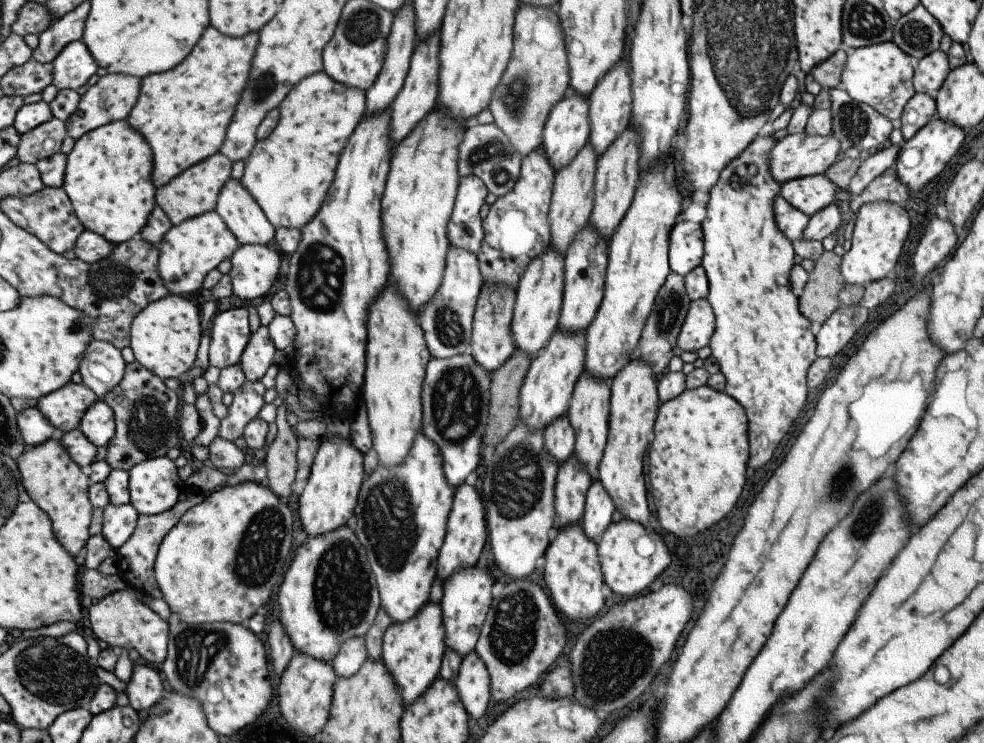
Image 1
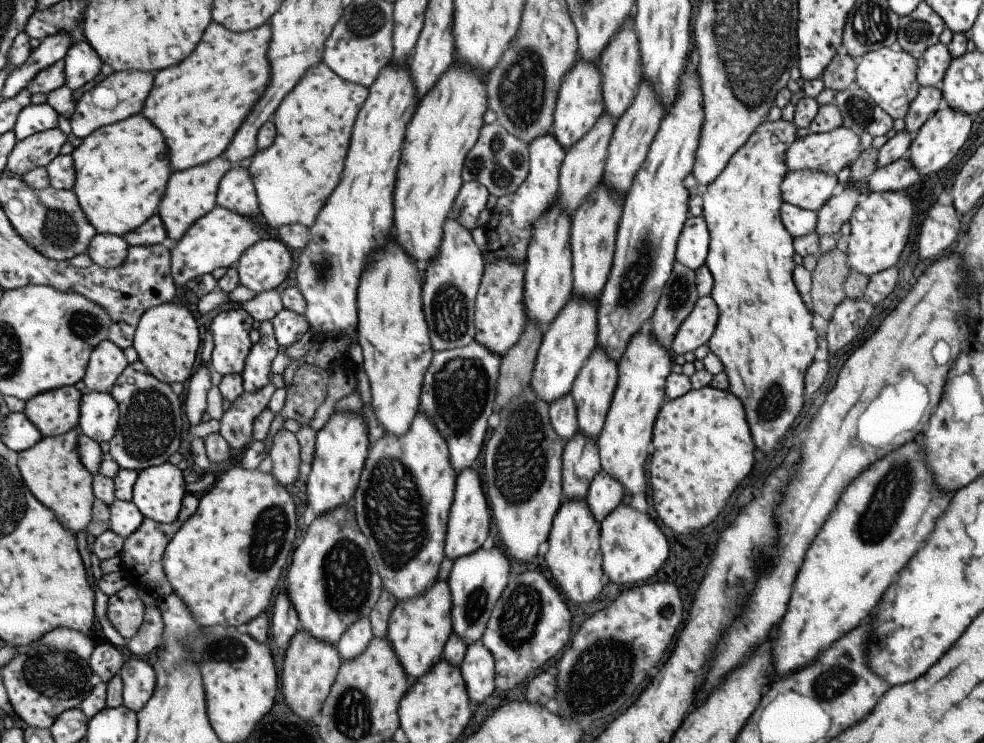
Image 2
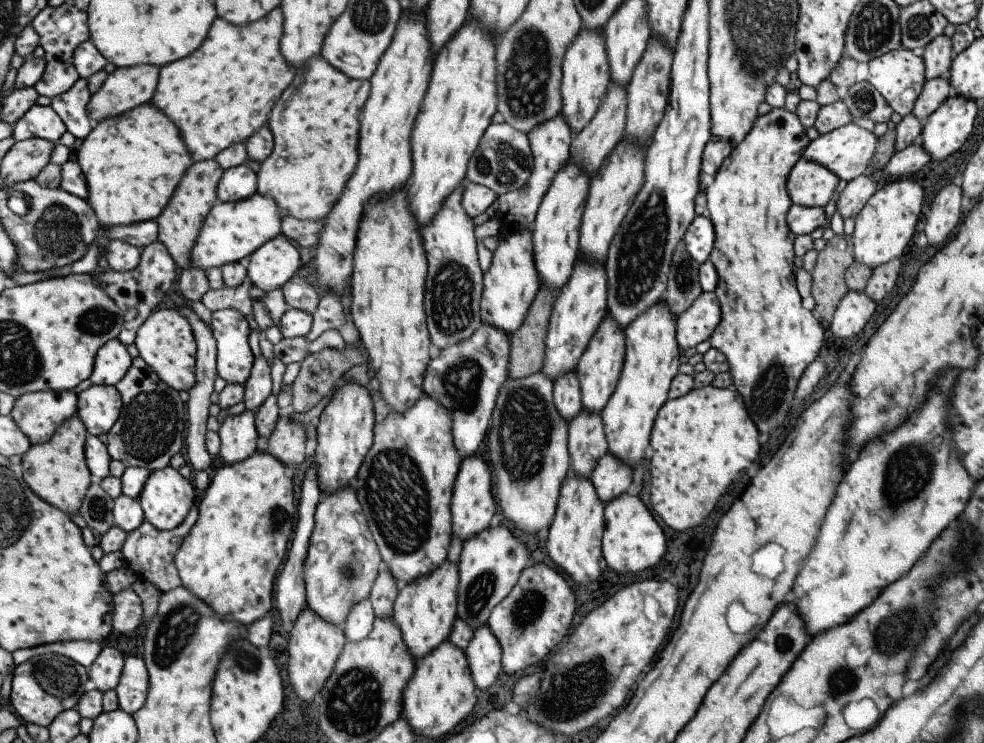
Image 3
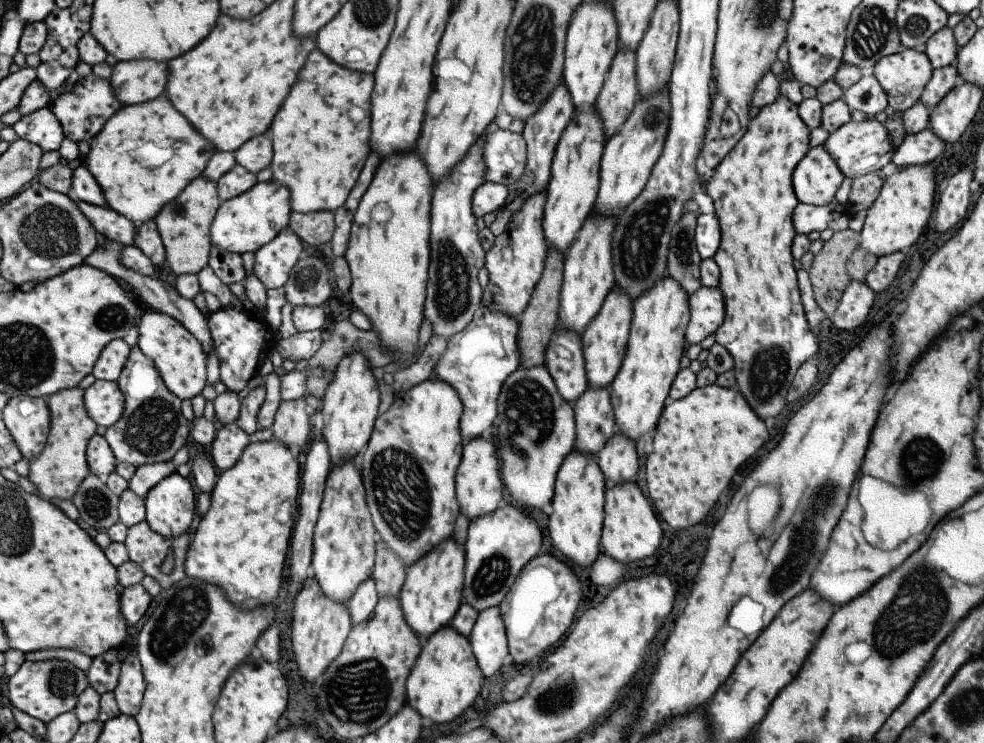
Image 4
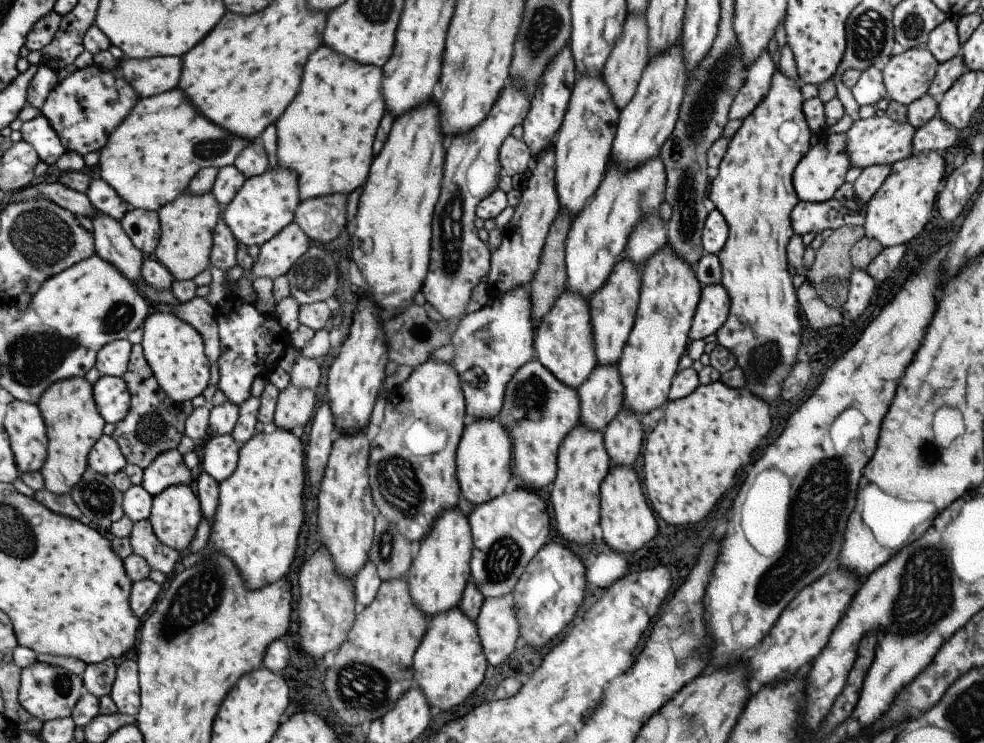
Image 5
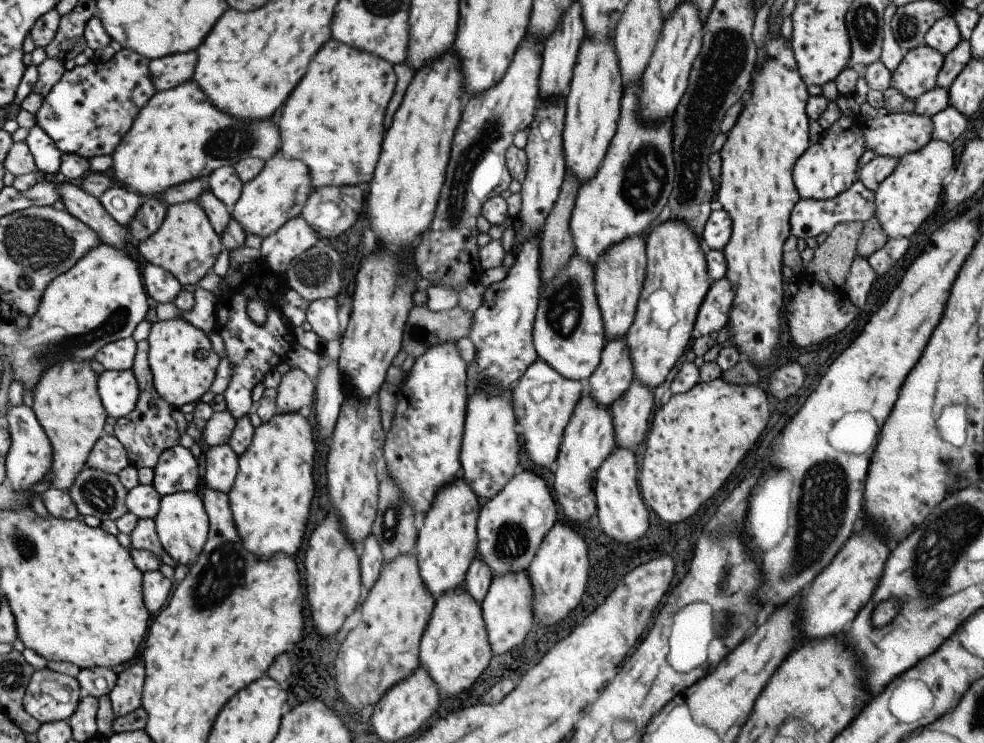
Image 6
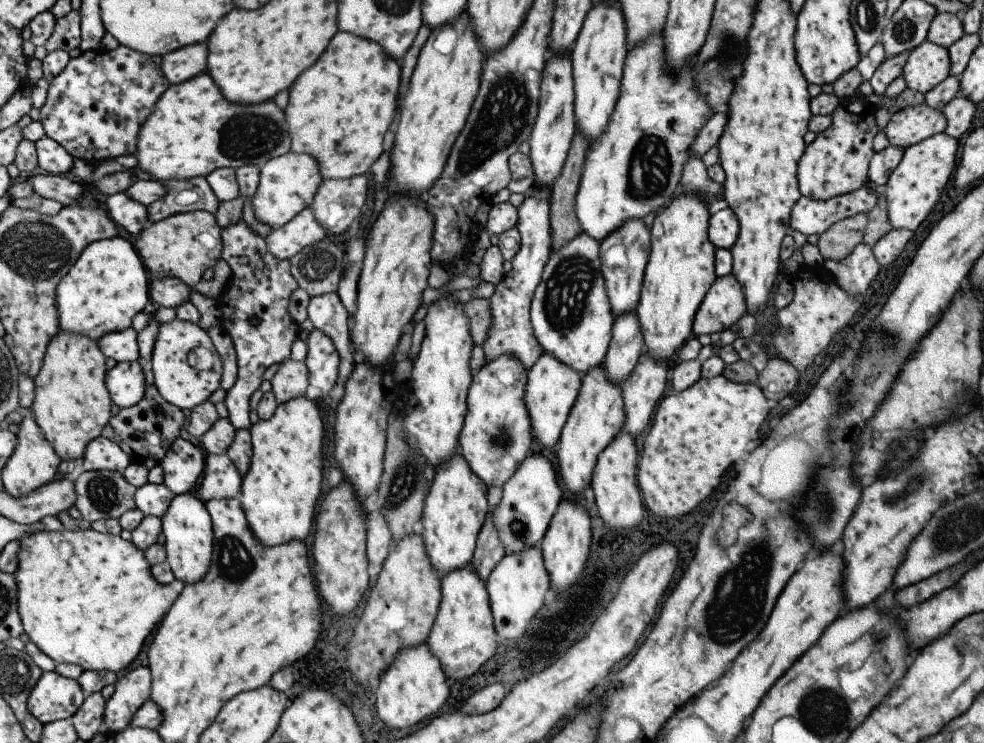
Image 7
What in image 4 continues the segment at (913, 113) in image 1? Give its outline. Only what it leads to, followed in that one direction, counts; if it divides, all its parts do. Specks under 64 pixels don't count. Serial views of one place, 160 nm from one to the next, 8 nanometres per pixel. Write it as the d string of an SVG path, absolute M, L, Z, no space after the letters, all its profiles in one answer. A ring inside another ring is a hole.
M949 65L940 69L933 69L930 79L923 87L919 101L927 108L928 112L937 106L937 103L949 90L959 82L959 74L956 71L956 66Z

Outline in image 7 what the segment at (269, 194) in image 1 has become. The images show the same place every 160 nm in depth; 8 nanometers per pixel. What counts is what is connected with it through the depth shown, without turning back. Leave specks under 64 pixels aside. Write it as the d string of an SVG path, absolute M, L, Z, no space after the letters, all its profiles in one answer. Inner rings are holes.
M337 32L325 52L319 56L319 60L302 72L289 90L285 120L289 126L290 151L303 152L313 157L323 179L347 179L367 172L367 168L381 154L381 136L397 110L397 86L399 68L385 51L379 48L379 44L351 33Z

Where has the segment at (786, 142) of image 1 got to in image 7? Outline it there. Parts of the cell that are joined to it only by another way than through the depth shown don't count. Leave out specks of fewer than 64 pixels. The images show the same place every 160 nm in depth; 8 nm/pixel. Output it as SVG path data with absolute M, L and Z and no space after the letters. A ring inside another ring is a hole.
M923 102L890 114L890 120L884 129L888 143L905 150L927 137L943 133L945 117L940 110Z

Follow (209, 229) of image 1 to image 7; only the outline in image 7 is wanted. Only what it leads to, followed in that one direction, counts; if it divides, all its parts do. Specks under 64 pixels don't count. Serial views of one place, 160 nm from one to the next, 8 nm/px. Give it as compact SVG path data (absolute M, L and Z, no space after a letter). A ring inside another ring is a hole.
M289 150L268 160L259 167L258 185L250 198L254 218L271 229L283 226L303 208L310 206L322 179L316 160L305 153L293 153Z

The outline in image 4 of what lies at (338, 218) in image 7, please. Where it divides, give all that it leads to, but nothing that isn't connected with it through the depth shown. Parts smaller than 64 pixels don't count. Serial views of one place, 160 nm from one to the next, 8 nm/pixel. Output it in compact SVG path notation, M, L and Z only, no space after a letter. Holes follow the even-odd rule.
M327 210L297 213L291 211L288 216L288 227L311 246L319 246L330 241L335 230L333 225L333 212Z

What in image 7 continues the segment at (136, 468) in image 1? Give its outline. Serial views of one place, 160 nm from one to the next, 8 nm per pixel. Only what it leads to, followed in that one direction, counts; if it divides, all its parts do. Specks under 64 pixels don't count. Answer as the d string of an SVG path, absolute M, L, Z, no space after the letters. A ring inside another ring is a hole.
M190 493L175 495L159 520L164 538L165 561L174 578L181 580L184 585L195 584L205 576L212 553L212 522L204 502Z

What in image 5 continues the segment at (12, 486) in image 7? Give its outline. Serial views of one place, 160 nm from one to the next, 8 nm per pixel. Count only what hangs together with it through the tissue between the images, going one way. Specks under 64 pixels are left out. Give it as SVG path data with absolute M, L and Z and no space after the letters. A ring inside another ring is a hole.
M15 399L7 406L2 424L9 433L20 474L41 472L48 457L50 437L39 405Z

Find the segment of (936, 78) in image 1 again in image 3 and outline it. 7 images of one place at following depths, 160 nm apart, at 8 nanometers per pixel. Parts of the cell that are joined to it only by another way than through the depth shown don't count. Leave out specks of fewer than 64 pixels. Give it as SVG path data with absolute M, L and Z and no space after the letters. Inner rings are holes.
M940 35L923 48L921 60L923 60L925 80L935 78L948 78L949 66L954 53L951 50L950 38Z

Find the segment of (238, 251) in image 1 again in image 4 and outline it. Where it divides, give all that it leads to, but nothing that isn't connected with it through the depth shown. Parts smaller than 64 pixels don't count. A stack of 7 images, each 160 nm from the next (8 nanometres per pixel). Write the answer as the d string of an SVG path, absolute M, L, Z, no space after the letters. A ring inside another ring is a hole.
M287 226L254 252L251 272L266 288L283 286L289 271L303 254L300 238Z

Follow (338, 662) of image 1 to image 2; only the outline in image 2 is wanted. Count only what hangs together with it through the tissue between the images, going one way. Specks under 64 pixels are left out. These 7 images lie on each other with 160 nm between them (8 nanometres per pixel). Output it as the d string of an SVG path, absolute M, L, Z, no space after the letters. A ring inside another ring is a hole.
M359 617L350 624L336 642L336 649L340 662L358 657L366 649L367 643L372 639L372 630L368 617Z

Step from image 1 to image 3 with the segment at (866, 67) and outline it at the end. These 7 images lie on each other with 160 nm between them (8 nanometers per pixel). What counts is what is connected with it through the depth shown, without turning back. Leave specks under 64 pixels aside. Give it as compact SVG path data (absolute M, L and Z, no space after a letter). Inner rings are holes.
M900 47L867 62L866 82L871 84L876 92L879 92L879 95L885 100L892 112L903 117L911 113L913 104L926 82L923 72L924 66L921 57L917 57L908 49Z

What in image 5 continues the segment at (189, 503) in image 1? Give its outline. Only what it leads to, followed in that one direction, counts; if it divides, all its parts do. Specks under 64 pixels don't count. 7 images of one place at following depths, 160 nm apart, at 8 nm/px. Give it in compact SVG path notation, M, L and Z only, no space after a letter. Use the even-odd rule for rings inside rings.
M148 518L132 523L132 529L128 539L132 552L142 556L149 565L150 570L158 570L164 575L173 570L179 553L170 549L168 546L161 544L161 542L157 540L157 537L153 534L152 526Z

